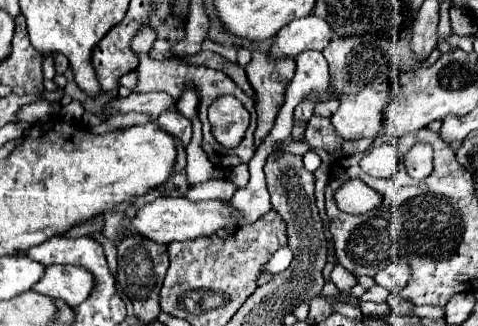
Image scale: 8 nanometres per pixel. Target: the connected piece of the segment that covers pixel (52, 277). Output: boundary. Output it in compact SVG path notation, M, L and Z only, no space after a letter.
M49 265L45 277L33 285L33 291L61 299L73 307L81 305L95 287L95 275L77 265Z

